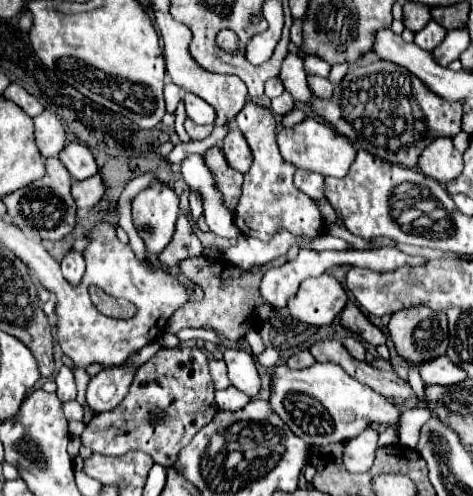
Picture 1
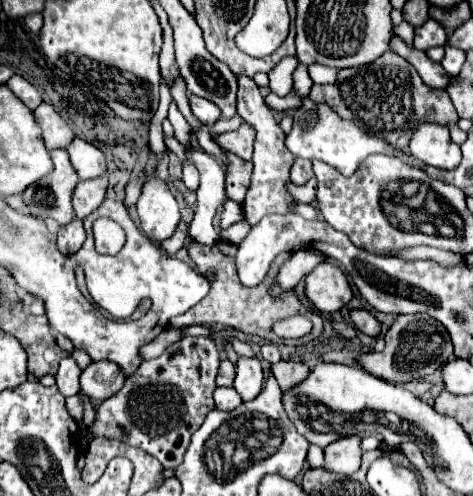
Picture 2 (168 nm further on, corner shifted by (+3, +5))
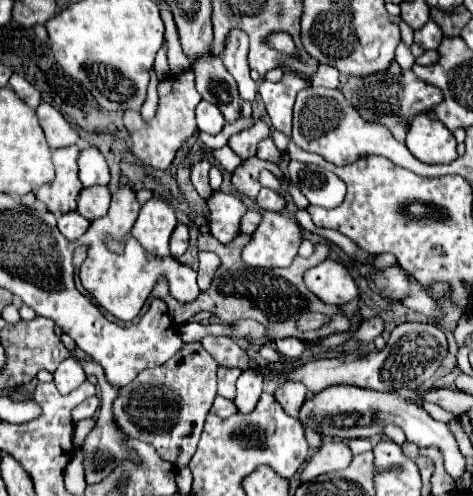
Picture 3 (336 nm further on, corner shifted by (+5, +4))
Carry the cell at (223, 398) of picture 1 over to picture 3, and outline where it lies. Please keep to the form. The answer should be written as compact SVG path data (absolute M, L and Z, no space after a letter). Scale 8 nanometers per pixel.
M218 395L218 397L214 399L214 405L212 405L210 411L216 413L216 415L220 415L220 417L230 417L230 415L234 415L238 409L236 409L234 401L228 401L228 399L224 399L224 397Z

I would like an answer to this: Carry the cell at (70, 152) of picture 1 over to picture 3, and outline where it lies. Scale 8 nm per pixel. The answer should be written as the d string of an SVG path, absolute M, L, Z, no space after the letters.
M86 147L80 151L78 169L80 169L80 181L84 187L108 185L110 181L110 171L104 161L104 155L96 147Z

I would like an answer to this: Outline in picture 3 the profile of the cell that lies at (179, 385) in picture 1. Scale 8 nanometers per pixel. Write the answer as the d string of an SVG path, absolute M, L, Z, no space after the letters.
M200 343L182 345L176 357L164 365L140 371L132 383L118 389L112 405L116 427L126 437L152 445L164 461L178 469L186 467L196 451L204 419L216 397L216 369L216 361Z

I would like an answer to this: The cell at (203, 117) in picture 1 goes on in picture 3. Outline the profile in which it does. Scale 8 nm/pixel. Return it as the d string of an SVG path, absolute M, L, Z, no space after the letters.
M200 101L196 107L196 123L198 123L200 131L216 135L224 127L224 115L220 113L220 109L216 105L212 105L208 101Z

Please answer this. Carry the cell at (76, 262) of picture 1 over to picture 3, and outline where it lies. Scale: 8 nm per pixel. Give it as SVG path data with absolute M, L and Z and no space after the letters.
M72 211L72 213L64 213L64 215L58 215L58 229L60 233L68 239L68 241L76 241L80 239L86 229L88 229L90 221L86 221L80 213Z

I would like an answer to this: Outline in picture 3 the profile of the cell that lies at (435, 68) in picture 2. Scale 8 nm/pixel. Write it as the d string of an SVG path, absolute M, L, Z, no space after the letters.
M401 41L395 51L395 60L402 69L410 69L415 63L416 58L411 50Z

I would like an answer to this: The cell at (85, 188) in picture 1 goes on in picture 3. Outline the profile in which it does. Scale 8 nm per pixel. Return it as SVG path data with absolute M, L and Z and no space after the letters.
M106 185L84 187L78 197L78 213L88 221L94 221L106 215L110 207L110 189Z

